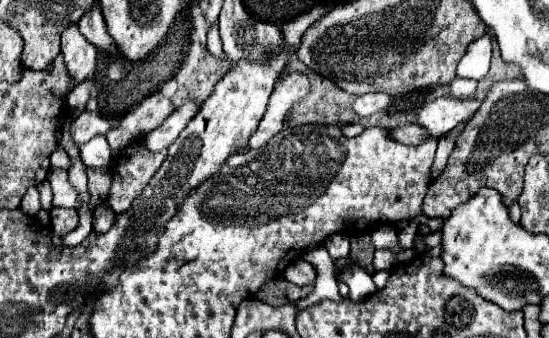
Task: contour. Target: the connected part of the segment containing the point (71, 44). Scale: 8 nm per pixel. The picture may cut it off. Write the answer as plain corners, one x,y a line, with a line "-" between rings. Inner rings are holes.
70,24
70,28
62,32
62,56
68,72
74,72
74,80
82,82
94,76
96,46
80,34
76,24

